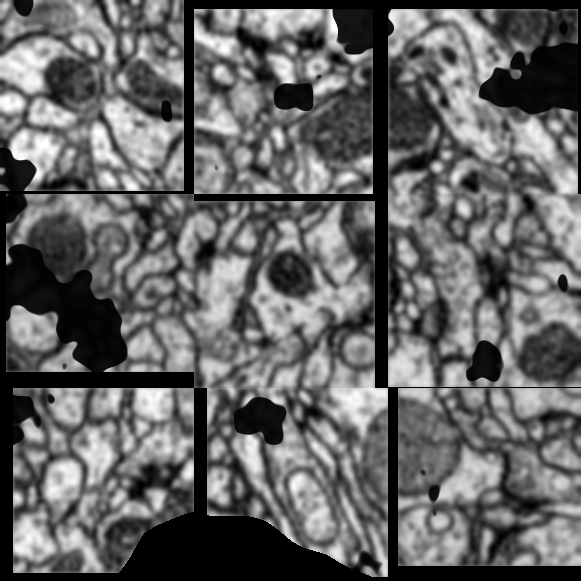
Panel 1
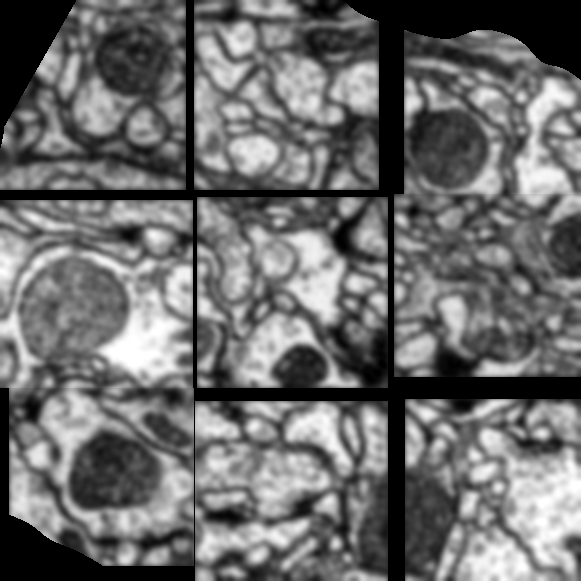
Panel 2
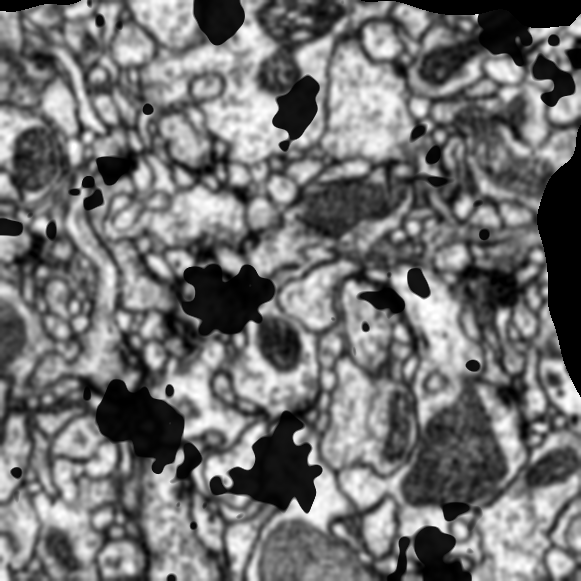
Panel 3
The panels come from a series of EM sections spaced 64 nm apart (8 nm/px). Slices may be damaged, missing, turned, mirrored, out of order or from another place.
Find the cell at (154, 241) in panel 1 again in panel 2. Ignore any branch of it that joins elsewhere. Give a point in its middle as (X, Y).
(401, 220)

